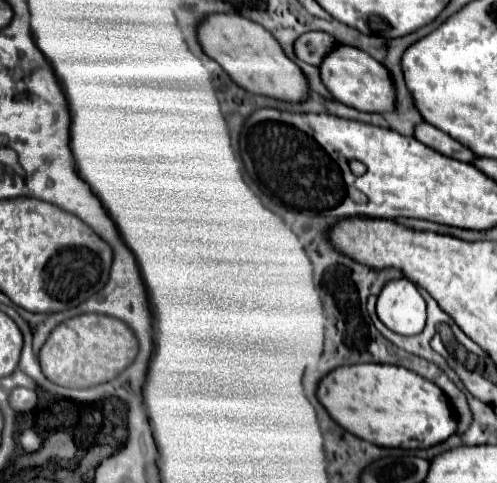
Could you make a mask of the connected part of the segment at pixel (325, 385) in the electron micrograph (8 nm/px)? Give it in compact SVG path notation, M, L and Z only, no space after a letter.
M340 366L320 380L316 396L338 426L376 446L428 448L456 432L456 418L446 394L434 382L400 366Z

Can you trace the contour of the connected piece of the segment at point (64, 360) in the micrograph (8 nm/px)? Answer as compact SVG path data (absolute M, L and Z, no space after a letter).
M80 314L64 320L50 332L38 352L38 362L50 382L64 388L90 388L116 378L132 364L136 352L136 336L124 322L102 314Z

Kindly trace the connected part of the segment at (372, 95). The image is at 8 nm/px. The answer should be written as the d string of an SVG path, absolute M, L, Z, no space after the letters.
M338 42L324 56L320 64L320 78L324 86L330 90L330 94L338 102L344 102L346 106L352 106L364 112L380 112L380 114L394 108L394 84L390 80L388 70L360 48Z

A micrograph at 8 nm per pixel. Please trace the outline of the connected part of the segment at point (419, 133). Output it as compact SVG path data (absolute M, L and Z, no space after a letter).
M420 122L416 124L414 128L414 138L420 140L422 144L430 146L430 148L436 148L438 152L446 154L446 156L452 156L456 160L464 160L464 162L472 162L476 156L466 148L462 146L460 142L456 142L454 138L450 138L448 134L440 132L438 128L426 124L426 122Z

